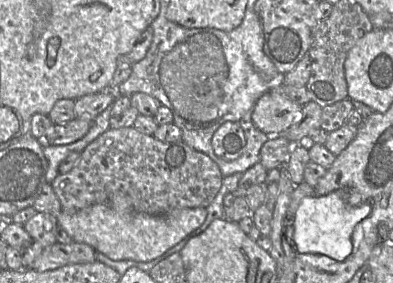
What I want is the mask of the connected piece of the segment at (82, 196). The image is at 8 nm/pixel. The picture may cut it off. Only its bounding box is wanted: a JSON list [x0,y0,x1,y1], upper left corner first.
[50,127,223,215]

